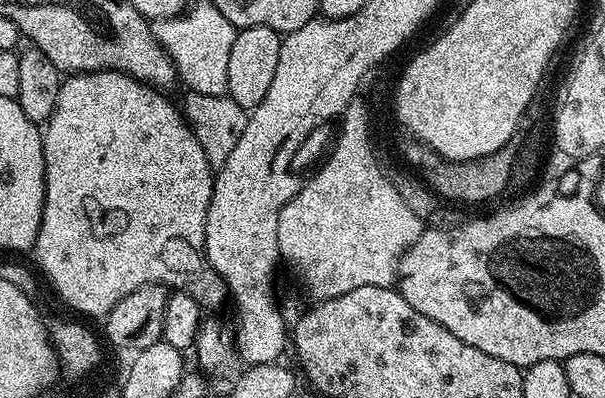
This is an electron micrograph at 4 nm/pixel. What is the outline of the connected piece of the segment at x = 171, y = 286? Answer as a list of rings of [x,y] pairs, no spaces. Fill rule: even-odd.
[[[77,72],[69,75],[58,90],[58,102],[54,114],[47,120],[43,129],[44,137],[44,209],[42,222],[36,235],[34,253],[40,259],[44,272],[56,292],[76,312],[84,316],[103,318],[115,304],[122,302],[126,294],[147,284],[162,284],[169,290],[185,292],[198,301],[201,309],[216,308],[223,300],[229,299],[228,287],[218,270],[209,268],[204,255],[204,227],[206,214],[212,197],[214,169],[206,162],[198,138],[194,138],[192,127],[184,119],[181,109],[167,100],[163,91],[150,84],[143,84],[129,76],[127,72]]]

